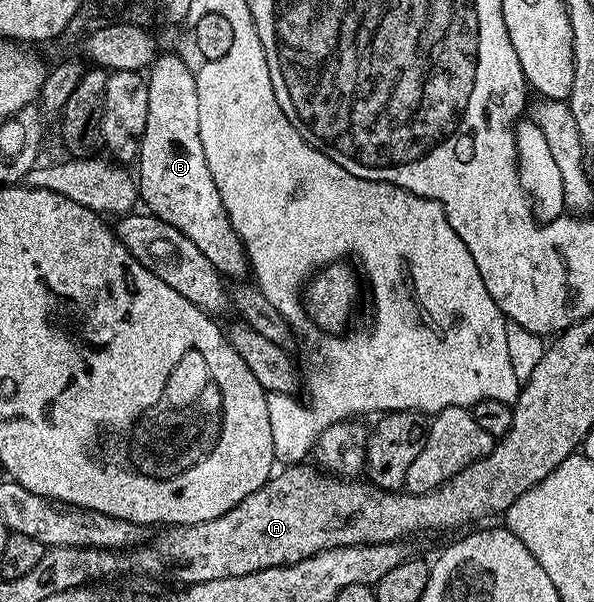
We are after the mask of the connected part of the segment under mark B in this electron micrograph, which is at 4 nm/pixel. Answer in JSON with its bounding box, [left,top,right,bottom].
[135,54,250,280]

